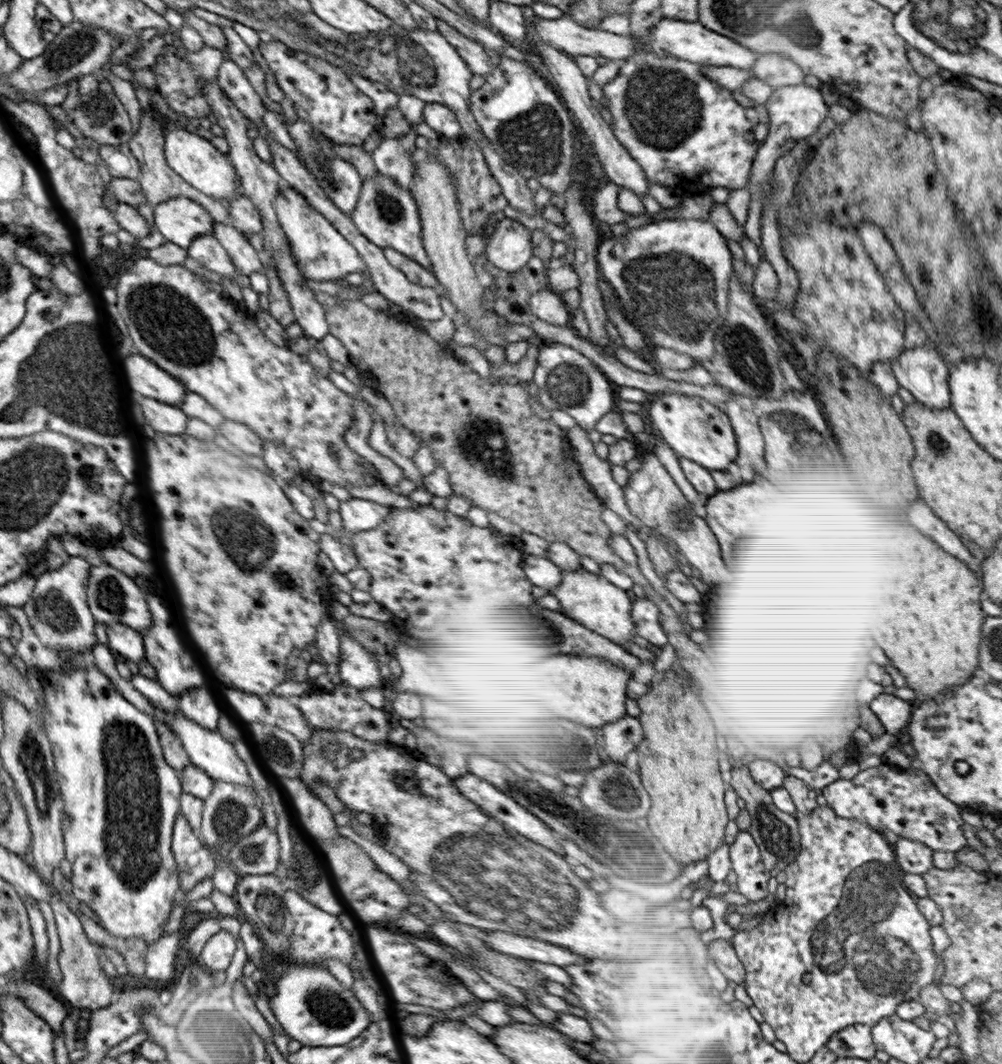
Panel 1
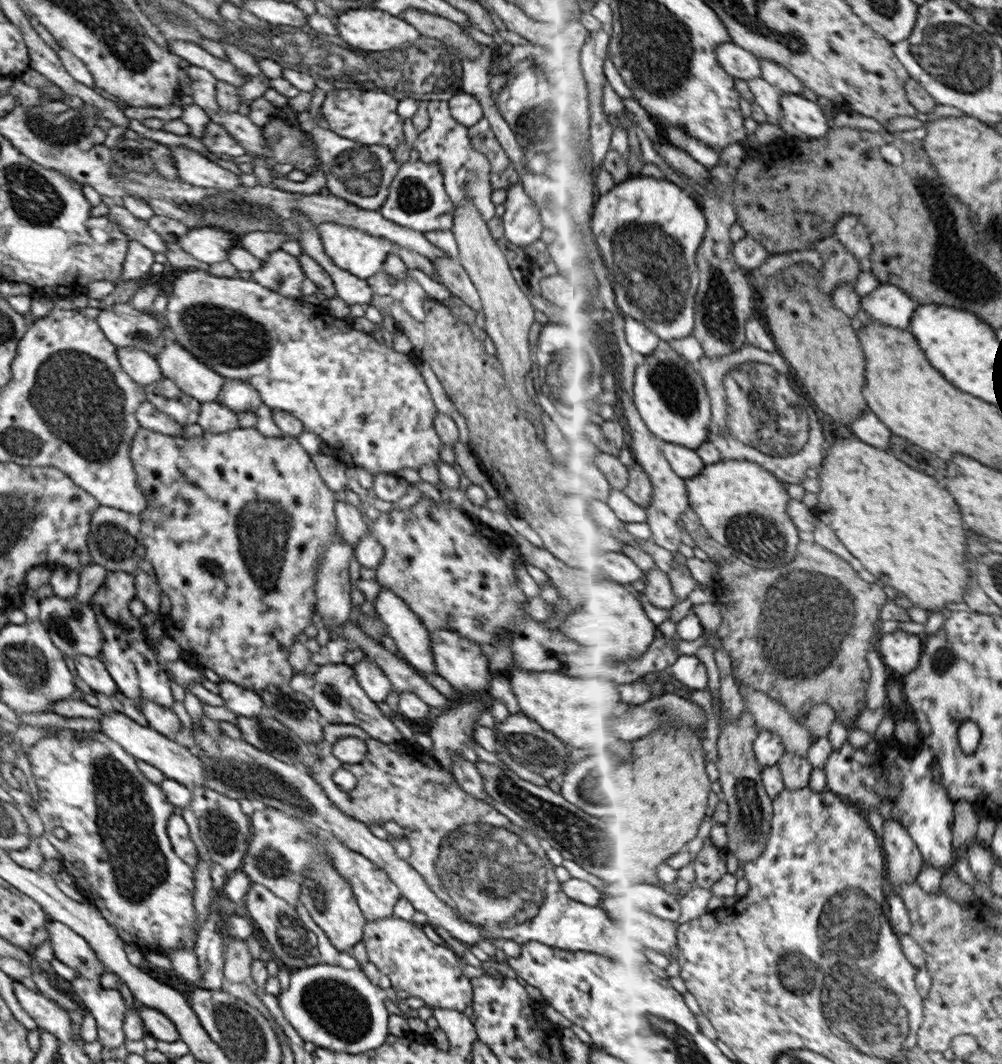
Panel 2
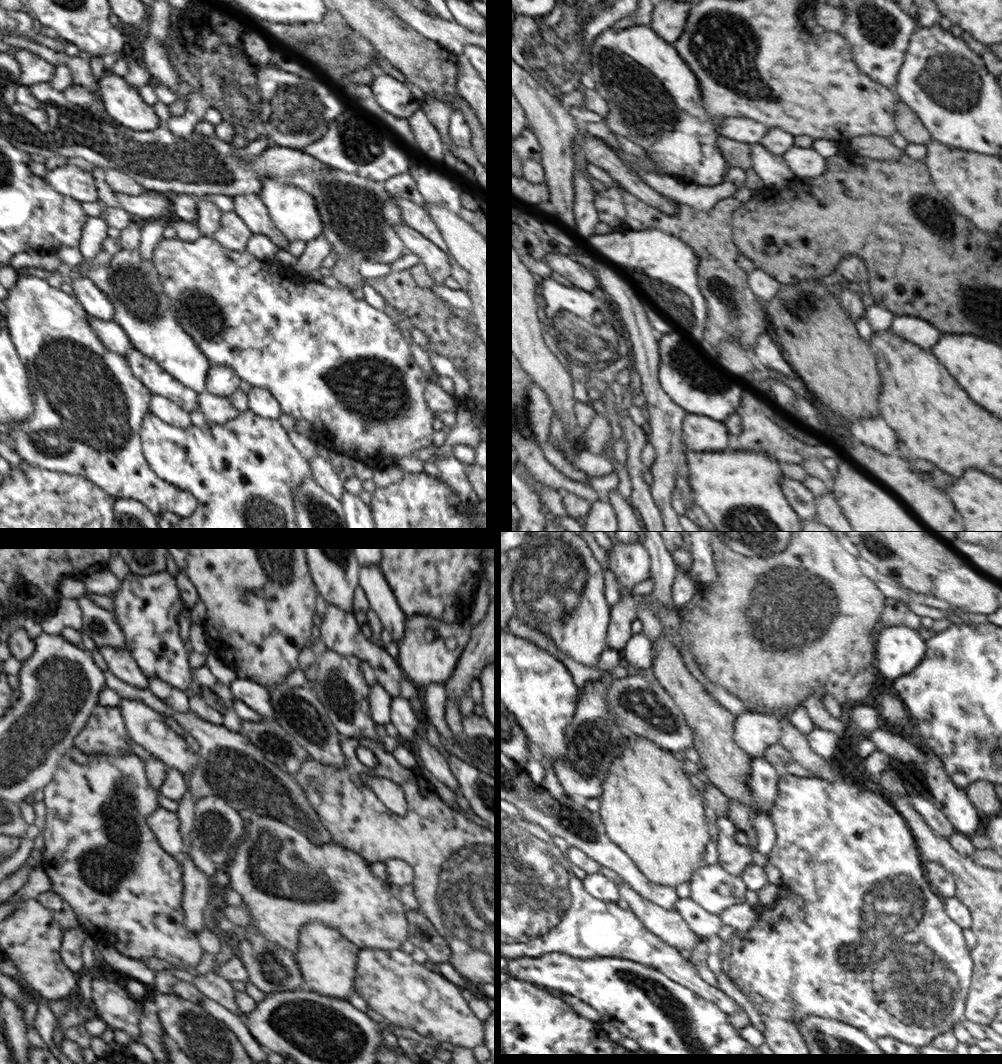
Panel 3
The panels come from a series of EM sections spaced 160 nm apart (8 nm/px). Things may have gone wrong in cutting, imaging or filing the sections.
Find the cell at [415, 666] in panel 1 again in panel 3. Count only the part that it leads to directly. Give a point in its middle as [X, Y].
[379, 595]

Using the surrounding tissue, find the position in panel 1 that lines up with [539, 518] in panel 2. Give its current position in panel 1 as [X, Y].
[525, 512]

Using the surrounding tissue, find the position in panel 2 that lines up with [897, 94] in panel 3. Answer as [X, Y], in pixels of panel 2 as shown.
[901, 66]

